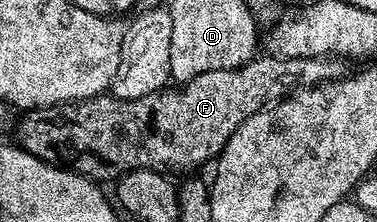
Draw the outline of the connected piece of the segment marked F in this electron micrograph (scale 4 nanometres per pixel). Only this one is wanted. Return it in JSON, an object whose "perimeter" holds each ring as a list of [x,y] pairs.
{"perimeter":[[[258,55],[240,69],[207,71],[180,87],[166,87],[139,99],[123,99],[112,95],[89,97],[85,101],[68,101],[65,105],[52,105],[46,109],[30,109],[24,114],[17,129],[16,144],[31,155],[50,163],[60,163],[75,173],[82,173],[95,182],[112,182],[130,169],[193,169],[221,156],[231,135],[235,135],[244,121],[260,109],[284,101],[301,89],[338,80],[346,72],[346,62],[340,57],[278,57]]]}

